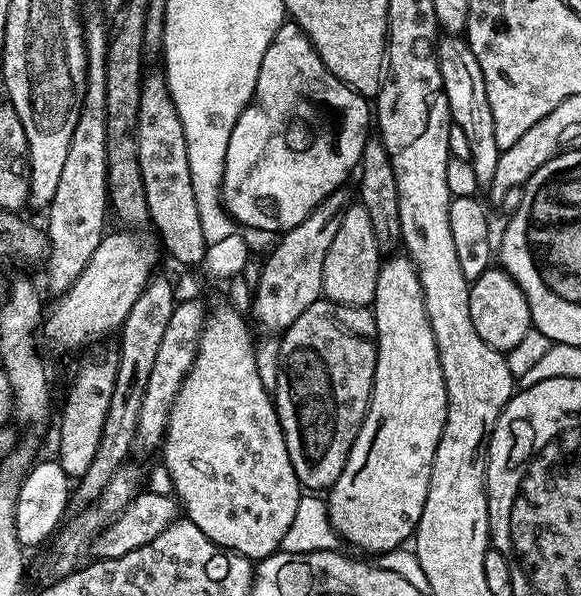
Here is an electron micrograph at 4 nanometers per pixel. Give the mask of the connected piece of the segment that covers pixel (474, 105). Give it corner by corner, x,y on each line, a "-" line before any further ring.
446,34
438,42
438,65
442,89
445,91
445,97
448,98
450,119
467,135
470,161
479,187
489,187
496,174
501,148
496,146
492,110
488,104
480,64
476,61
476,56
465,37
458,34

